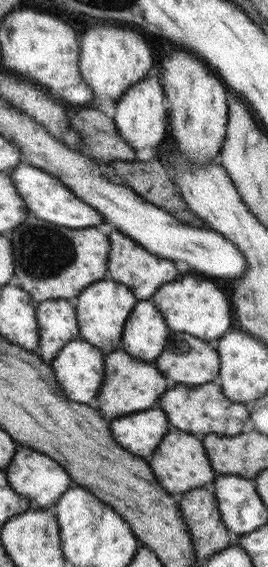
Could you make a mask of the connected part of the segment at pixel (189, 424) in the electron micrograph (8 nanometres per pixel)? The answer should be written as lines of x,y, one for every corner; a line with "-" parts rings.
217,382
203,385
171,385
158,400
157,406
169,417
171,426
191,433
202,439
205,435
223,434
234,436
241,434
245,420
249,420
250,411
245,404
234,402
225,395

